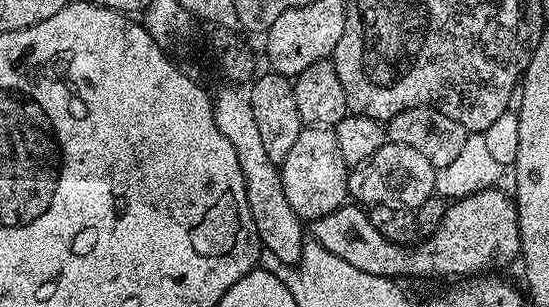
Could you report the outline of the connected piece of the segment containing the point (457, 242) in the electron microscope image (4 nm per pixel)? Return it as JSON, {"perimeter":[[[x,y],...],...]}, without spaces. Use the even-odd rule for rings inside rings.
{"perimeter":[[[498,187],[484,188],[470,196],[448,203],[441,226],[431,236],[420,239],[420,244],[403,248],[402,243],[390,240],[379,231],[370,215],[362,207],[348,202],[333,214],[325,214],[310,225],[314,243],[325,246],[329,254],[345,258],[349,266],[378,276],[459,276],[470,278],[482,273],[496,260],[507,264],[521,252],[519,242],[519,215],[510,195]],[[363,211],[363,212],[362,212]]]}

